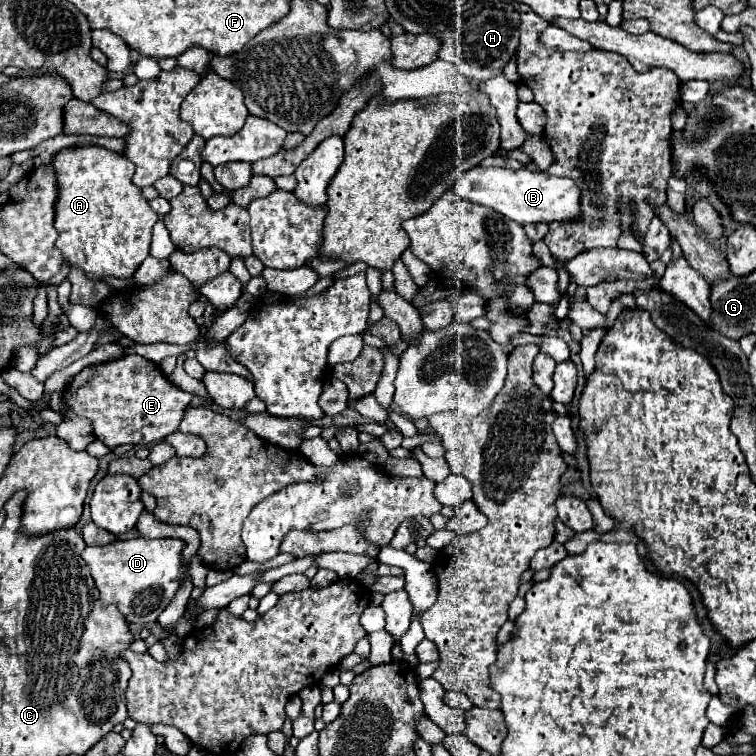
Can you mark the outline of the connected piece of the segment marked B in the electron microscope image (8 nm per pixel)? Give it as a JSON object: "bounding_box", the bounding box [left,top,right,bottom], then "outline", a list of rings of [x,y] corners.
{"bounding_box":[453,165,581,225],"outline":[[[479,165],[463,173],[455,181],[453,191],[467,201],[491,207],[497,213],[521,225],[581,219],[581,189],[567,177],[553,177],[545,171],[533,171],[529,167],[513,171],[513,169]]]}

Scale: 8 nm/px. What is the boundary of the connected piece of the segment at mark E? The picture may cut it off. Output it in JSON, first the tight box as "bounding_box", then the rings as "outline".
{"bounding_box":[65,355,193,447],"outline":[[[125,355],[119,361],[109,361],[101,365],[89,365],[81,373],[75,375],[73,383],[65,389],[65,397],[71,405],[69,415],[83,415],[93,423],[93,433],[101,439],[107,447],[117,445],[153,445],[163,441],[167,435],[177,431],[179,421],[183,419],[185,407],[189,407],[193,395],[181,391],[179,387],[171,385],[163,375],[161,367],[141,355]]]}

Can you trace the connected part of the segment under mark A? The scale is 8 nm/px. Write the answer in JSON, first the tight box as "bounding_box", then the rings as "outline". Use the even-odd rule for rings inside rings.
{"bounding_box":[53,145,157,279],"outline":[[[75,145],[75,147],[65,147],[61,149],[55,157],[53,157],[53,169],[57,171],[57,207],[55,207],[55,229],[59,233],[57,237],[57,249],[63,253],[63,257],[73,265],[73,267],[79,267],[87,273],[87,277],[91,279],[101,279],[105,275],[113,275],[113,277],[133,277],[133,273],[137,271],[137,267],[141,265],[141,261],[145,257],[149,257],[149,243],[151,243],[151,229],[157,221],[157,213],[151,211],[147,199],[141,195],[141,189],[137,189],[133,185],[133,173],[135,173],[135,165],[131,161],[125,159],[125,155],[121,153],[115,153],[115,151],[109,151],[105,147],[99,147],[99,145]]]}

